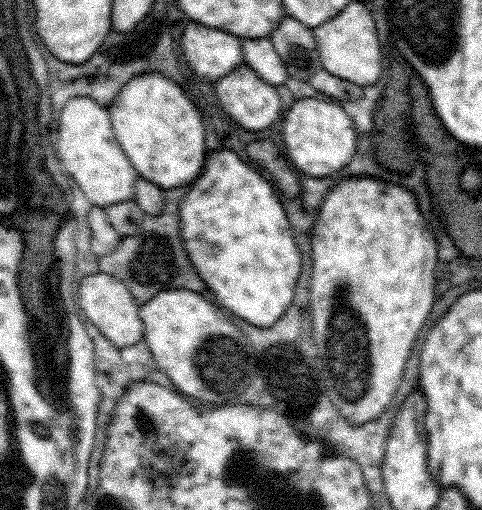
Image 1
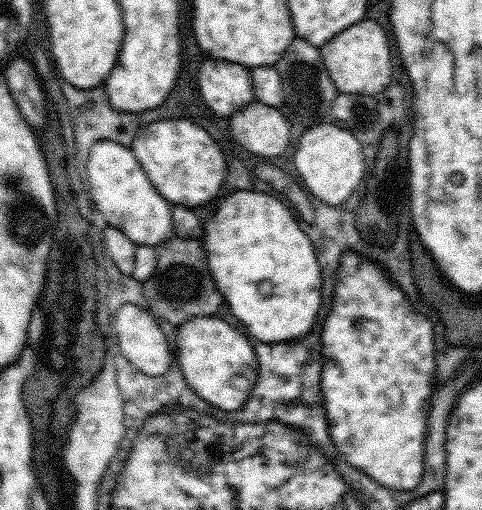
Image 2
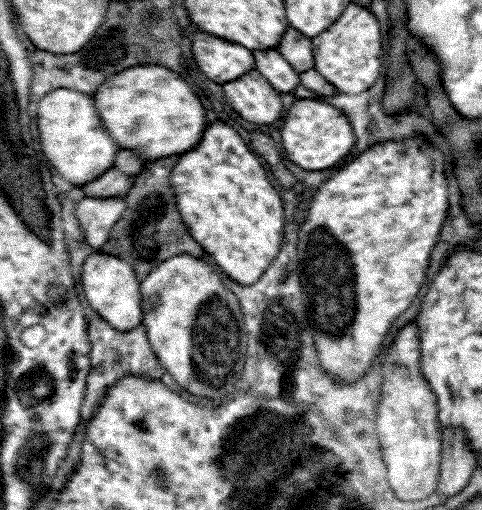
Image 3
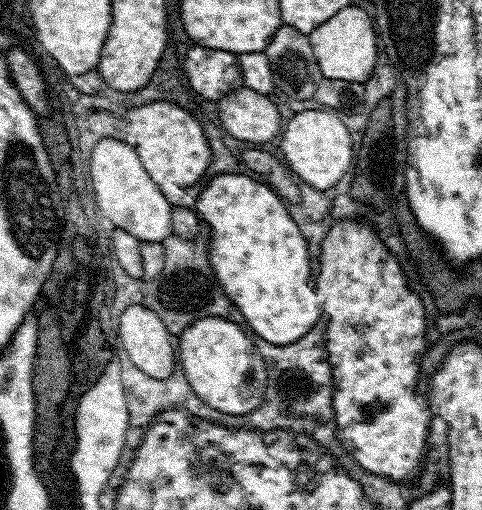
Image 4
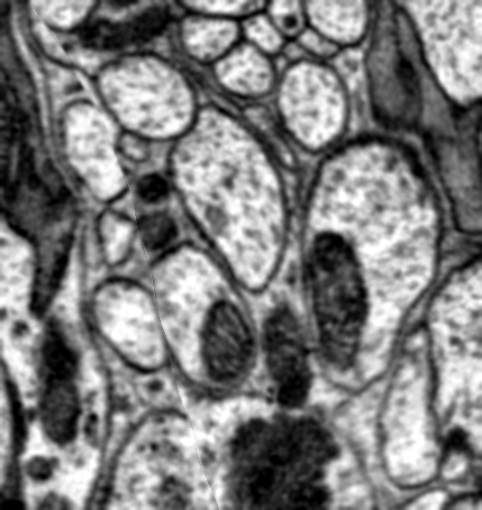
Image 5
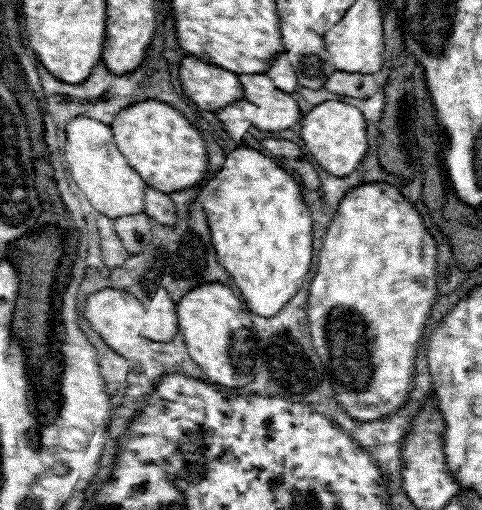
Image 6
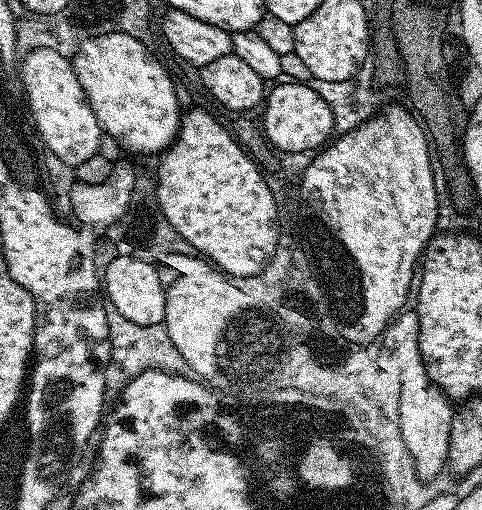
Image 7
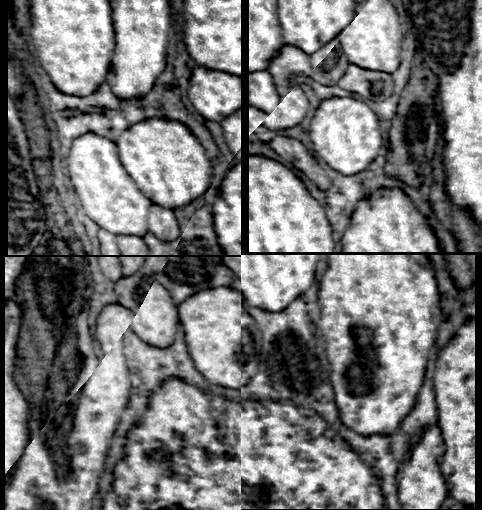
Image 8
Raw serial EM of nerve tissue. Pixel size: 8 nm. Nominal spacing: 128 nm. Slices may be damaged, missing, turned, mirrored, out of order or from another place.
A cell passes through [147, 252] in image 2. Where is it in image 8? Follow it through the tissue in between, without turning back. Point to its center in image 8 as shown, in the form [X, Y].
[132, 248]

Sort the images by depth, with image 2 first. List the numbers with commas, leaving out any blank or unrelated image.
2, 4, 8, 6, 1, 5, 3, 7

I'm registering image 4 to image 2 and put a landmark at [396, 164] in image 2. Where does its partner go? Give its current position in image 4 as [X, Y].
[386, 154]

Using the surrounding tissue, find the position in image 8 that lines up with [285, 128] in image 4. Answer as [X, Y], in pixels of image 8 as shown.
[315, 119]

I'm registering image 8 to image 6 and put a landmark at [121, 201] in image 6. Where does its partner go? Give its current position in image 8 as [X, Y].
[117, 210]

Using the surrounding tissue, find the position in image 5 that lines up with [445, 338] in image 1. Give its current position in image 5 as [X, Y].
[450, 312]

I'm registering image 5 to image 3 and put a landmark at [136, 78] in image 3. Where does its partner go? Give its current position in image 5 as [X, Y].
[126, 57]

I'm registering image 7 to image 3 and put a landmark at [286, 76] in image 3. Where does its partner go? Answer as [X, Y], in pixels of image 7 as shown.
[269, 65]

